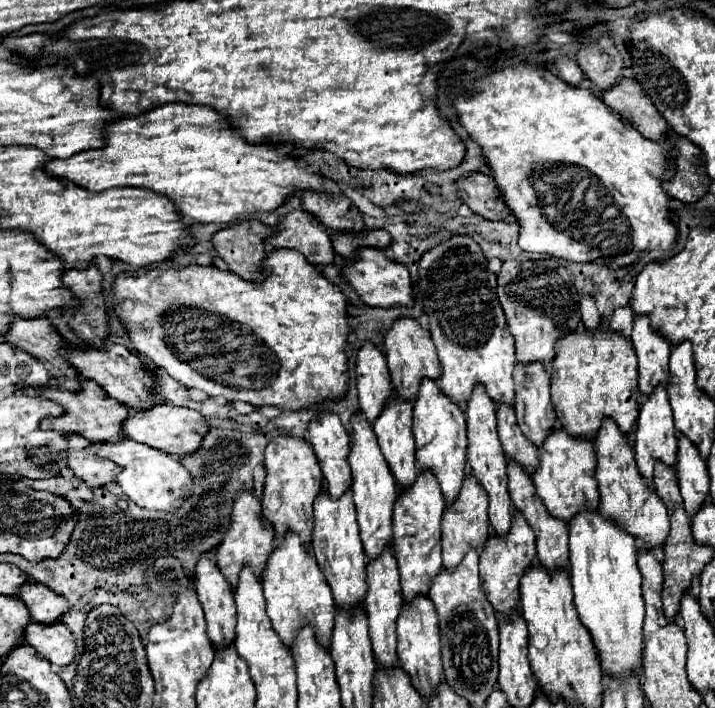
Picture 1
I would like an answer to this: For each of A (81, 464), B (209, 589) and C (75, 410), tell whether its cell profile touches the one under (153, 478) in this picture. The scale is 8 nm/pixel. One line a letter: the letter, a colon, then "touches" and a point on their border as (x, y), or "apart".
A: touches (108, 459)
B: apart
C: touches (110, 442)

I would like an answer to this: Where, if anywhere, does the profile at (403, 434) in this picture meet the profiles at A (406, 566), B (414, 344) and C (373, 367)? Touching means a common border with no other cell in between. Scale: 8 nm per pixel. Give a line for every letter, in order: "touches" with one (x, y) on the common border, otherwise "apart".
A: touches (412, 484)
B: touches (406, 400)
C: touches (381, 412)

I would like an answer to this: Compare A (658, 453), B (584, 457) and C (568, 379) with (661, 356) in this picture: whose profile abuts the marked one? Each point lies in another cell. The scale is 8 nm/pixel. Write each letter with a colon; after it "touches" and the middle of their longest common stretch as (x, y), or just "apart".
A: touches (653, 391)
B: apart
C: touches (637, 368)

